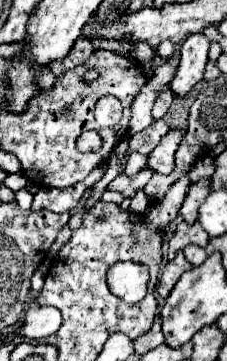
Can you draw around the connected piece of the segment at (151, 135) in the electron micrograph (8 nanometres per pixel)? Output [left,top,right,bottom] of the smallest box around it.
[125,119,168,157]

